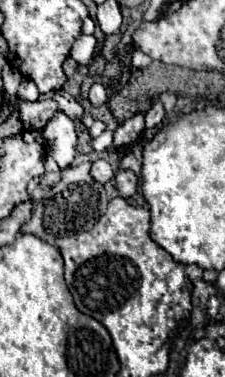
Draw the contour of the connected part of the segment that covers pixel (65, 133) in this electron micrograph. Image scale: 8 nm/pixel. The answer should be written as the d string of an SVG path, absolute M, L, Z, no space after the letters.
M56 112L56 116L46 124L44 138L48 140L50 156L60 168L68 168L76 160L76 128L74 120L70 120L64 112Z

